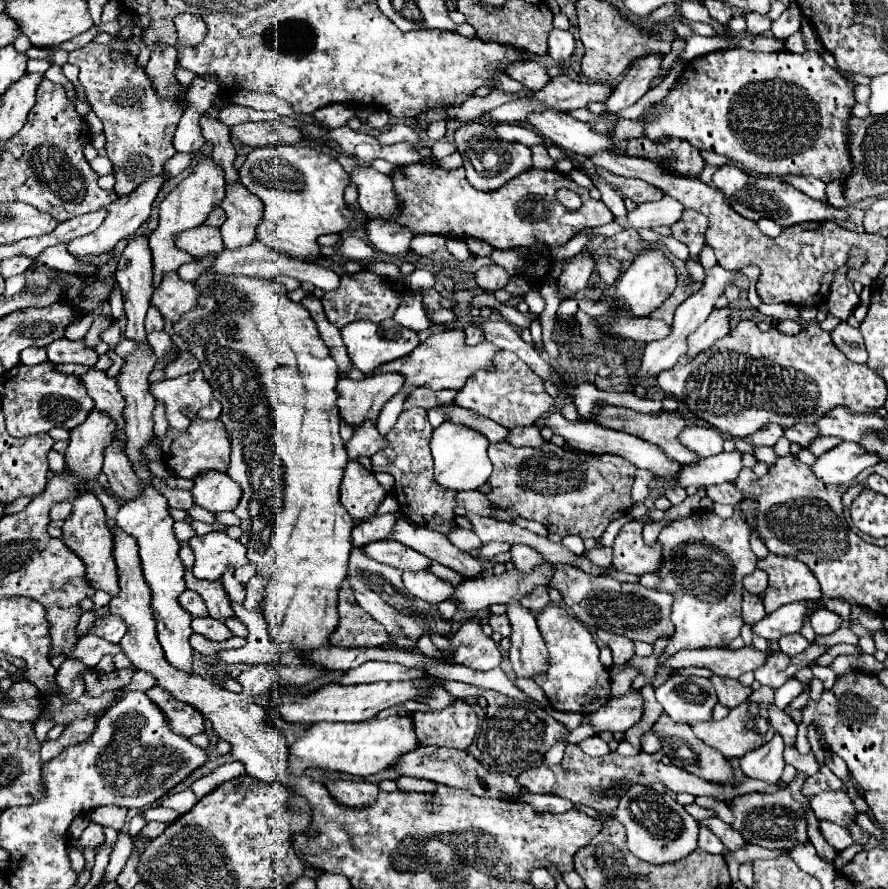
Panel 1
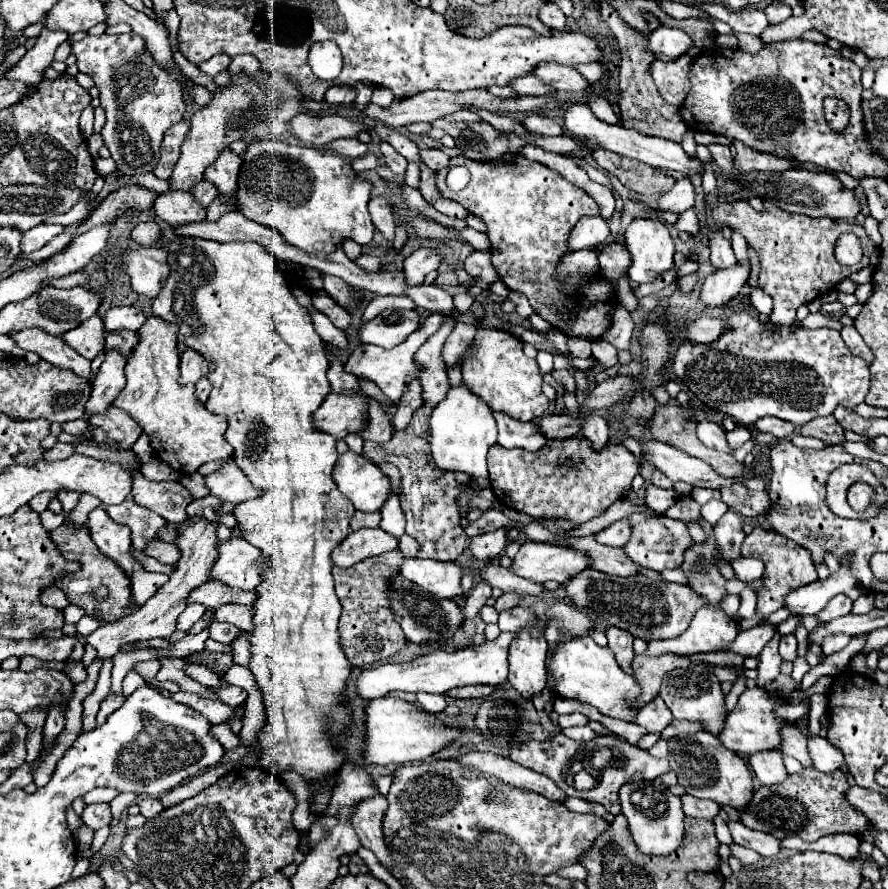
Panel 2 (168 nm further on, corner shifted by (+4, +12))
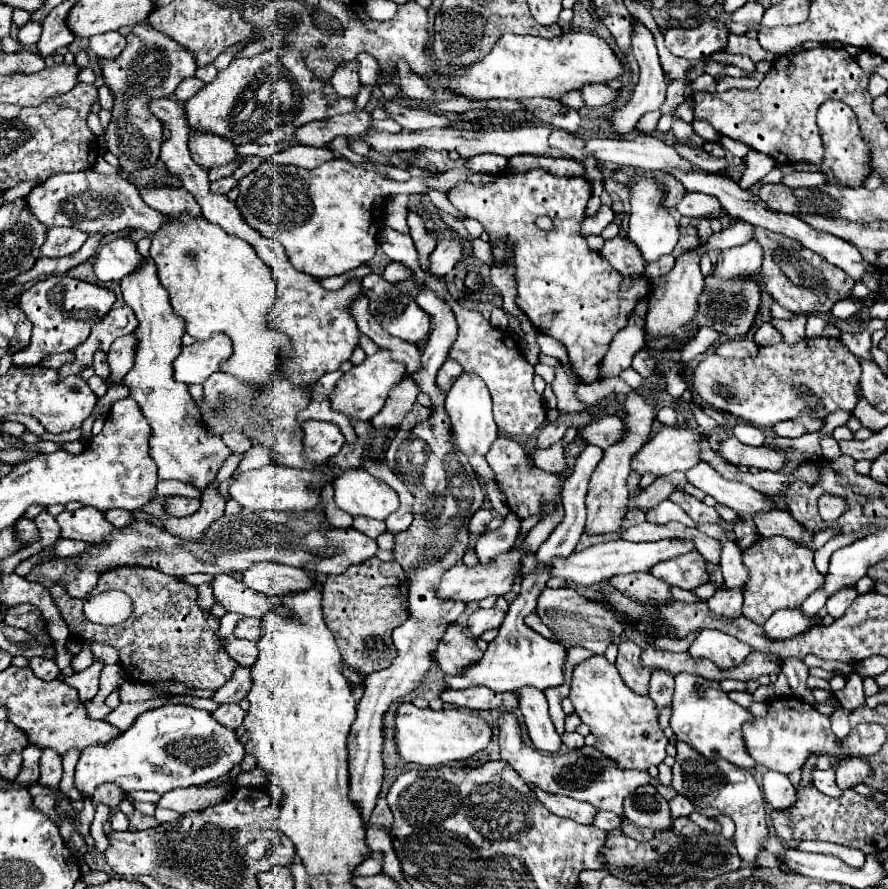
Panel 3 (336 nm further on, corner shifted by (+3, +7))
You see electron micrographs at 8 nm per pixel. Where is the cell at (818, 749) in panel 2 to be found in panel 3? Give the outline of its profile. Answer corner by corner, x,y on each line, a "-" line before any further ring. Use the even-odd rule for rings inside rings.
844,759
836,765
836,781
840,789
854,789
872,777
872,767
862,759

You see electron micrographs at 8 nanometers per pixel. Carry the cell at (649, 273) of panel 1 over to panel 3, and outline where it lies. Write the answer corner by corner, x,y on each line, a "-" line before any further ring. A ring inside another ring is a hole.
636,177
634,185
628,187
630,191
630,229
628,229
628,239
642,251
642,257
646,263
658,261
662,255
672,253
674,245
678,243
680,231
676,219
664,209
664,197
666,197
666,187
660,185
656,179
648,177

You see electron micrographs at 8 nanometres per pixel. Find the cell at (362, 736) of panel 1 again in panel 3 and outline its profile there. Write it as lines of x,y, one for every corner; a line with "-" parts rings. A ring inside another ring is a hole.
402,703
396,713
396,743
398,753
404,761
418,763
424,767
446,765
450,761
464,761
484,751
492,739
492,729
478,715
458,709
418,709
412,703

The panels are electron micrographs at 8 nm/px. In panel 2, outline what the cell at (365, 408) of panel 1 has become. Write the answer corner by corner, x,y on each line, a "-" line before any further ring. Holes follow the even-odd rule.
343,390
341,394
331,392
319,410
313,414
317,430
331,432
337,440
349,432
359,432
369,414
369,402
373,398
361,390

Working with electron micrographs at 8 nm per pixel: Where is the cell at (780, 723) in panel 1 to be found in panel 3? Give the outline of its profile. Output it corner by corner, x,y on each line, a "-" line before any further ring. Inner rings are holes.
814,769
812,777
814,777
814,787
816,787
818,791
822,791
822,793
828,795
828,797
840,797
842,789
836,785
834,769
832,769
832,771
818,771
818,769

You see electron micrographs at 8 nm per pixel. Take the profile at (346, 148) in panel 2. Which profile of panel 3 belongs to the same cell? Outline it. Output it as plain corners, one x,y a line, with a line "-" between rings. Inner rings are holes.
296,145
288,147
286,151
280,151
270,157
274,165
296,165
302,169
314,169
324,161
336,159
332,149
322,149
322,147
308,147
308,145

